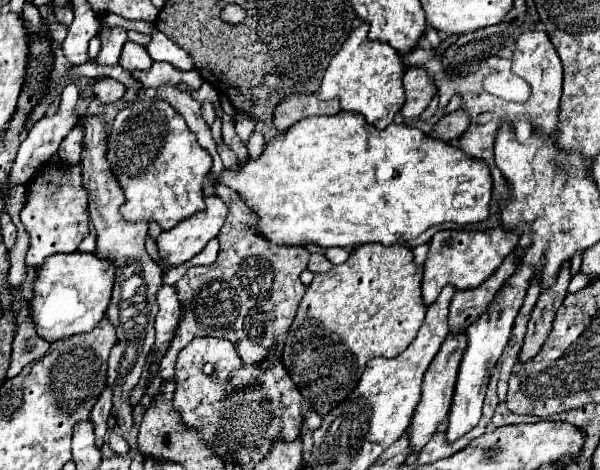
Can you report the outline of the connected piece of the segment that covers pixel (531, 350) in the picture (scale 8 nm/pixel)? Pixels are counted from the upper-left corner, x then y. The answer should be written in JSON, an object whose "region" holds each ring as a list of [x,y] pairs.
{"region":[[[568,261],[568,263],[564,263],[564,267],[560,267],[560,275],[556,277],[556,283],[552,287],[548,287],[548,291],[540,293],[540,297],[530,313],[532,317],[528,321],[528,331],[524,335],[520,361],[532,359],[540,351],[544,339],[548,337],[548,331],[552,329],[552,319],[566,297],[570,277],[572,275],[570,275],[570,261]]]}

